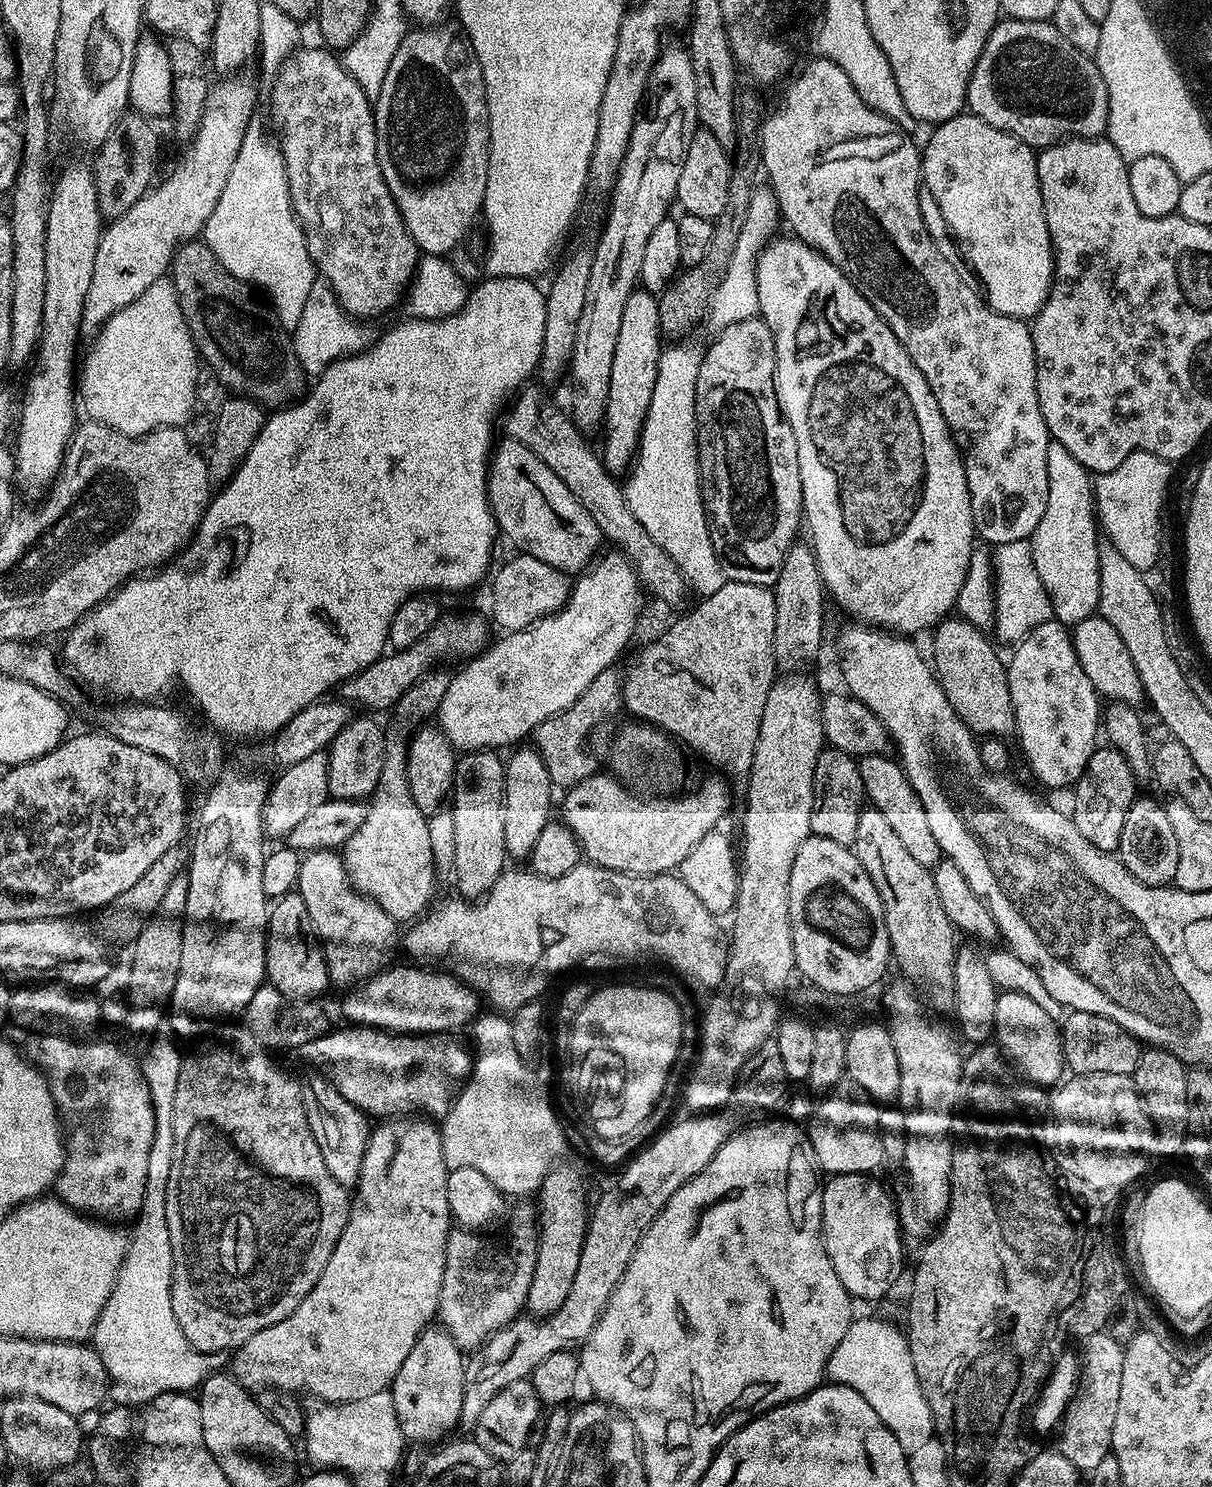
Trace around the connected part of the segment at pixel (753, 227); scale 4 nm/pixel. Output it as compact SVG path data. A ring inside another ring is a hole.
M756 186L747 207L746 222L742 225L738 237L738 246L734 246L734 254L730 254L730 266L726 266L724 277L718 282L712 299L708 301L707 315L712 316L716 326L733 324L759 317L758 288L756 286L756 259L768 241L777 235L776 227L781 227L782 217L776 196L767 186Z

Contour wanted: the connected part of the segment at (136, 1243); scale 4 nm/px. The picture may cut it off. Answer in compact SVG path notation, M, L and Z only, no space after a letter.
M162 1042L149 1050L148 1063L144 1062L142 1066L156 1116L146 1189L142 1206L134 1220L134 1230L130 1232L126 1258L119 1268L119 1278L100 1311L90 1337L111 1380L109 1401L119 1407L147 1405L162 1392L193 1391L203 1384L205 1377L223 1371L230 1362L228 1352L198 1352L190 1346L174 1315L173 1247L166 1223L166 1190L169 1188L170 1167L174 1158L174 1095L182 1060L182 1052L168 1042Z

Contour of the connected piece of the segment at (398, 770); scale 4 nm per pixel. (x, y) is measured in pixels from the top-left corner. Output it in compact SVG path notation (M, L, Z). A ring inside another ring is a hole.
M437 666L431 672L423 672L398 698L393 718L384 728L384 765L378 778L378 786L372 791L370 804L376 807L376 813L368 810L365 821L354 834L350 835L342 847L344 865L352 885L368 896L390 918L398 922L415 921L425 915L432 891L438 885L436 867L432 861L430 850L430 826L425 809L414 802L408 785L408 741L412 733L425 722L437 715L442 698L446 698L446 690L452 682L452 676L443 672L443 667Z

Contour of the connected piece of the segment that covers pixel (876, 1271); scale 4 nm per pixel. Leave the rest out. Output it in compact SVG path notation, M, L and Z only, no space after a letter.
M872 1174L829 1175L822 1187L822 1226L820 1233L838 1274L838 1282L857 1300L880 1302L896 1284L904 1268L904 1244L898 1204Z

